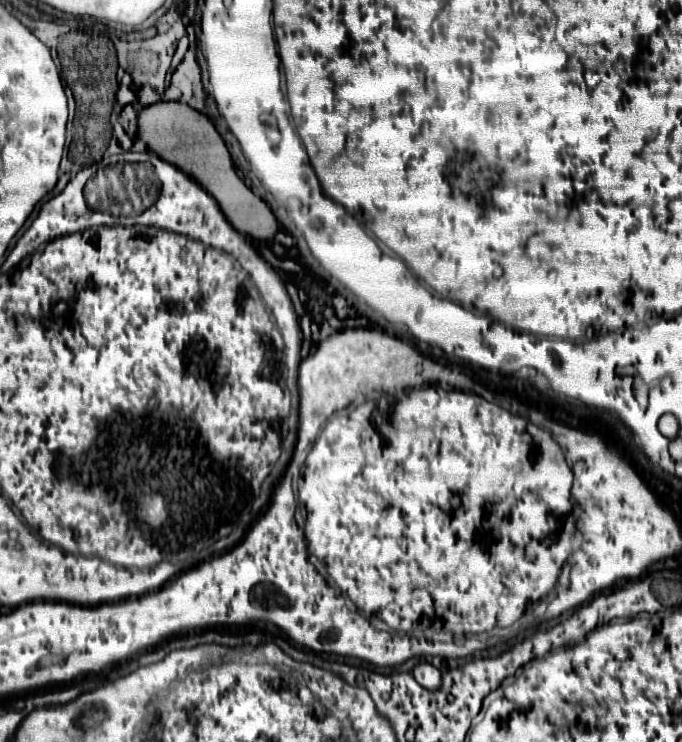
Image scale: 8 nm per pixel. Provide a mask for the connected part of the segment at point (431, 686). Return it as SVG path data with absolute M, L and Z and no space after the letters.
M420 662L412 668L412 676L416 682L428 690L436 690L440 686L440 670L428 662Z

